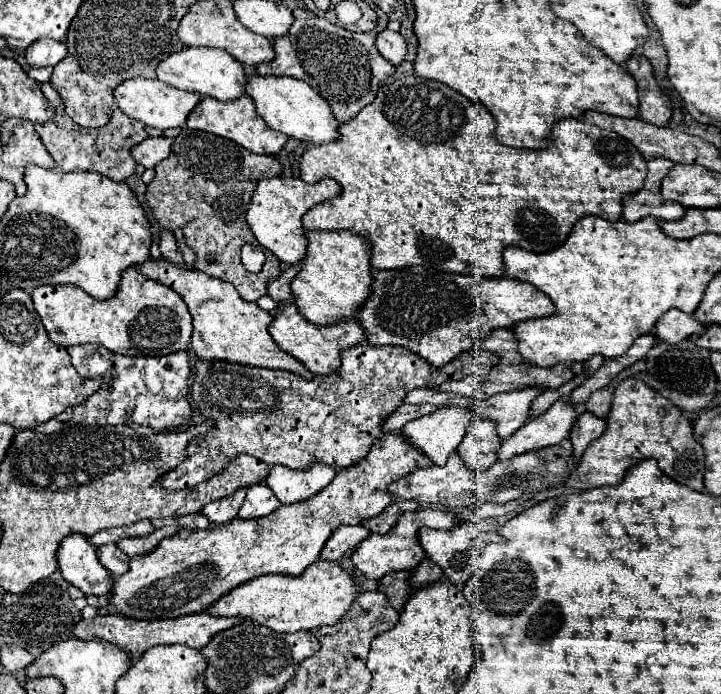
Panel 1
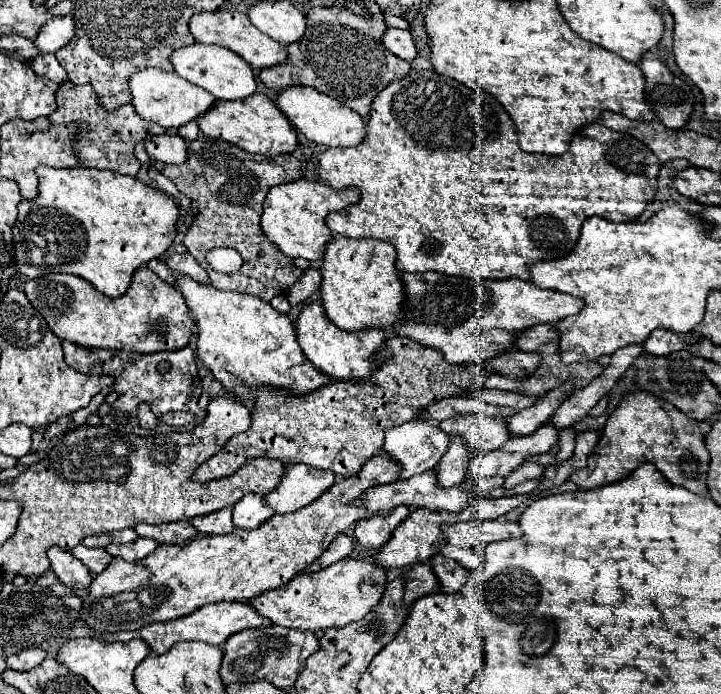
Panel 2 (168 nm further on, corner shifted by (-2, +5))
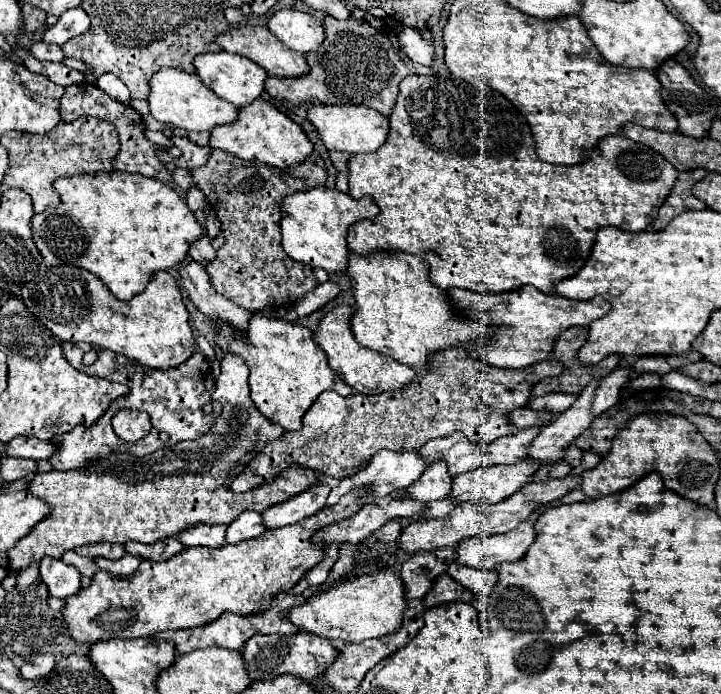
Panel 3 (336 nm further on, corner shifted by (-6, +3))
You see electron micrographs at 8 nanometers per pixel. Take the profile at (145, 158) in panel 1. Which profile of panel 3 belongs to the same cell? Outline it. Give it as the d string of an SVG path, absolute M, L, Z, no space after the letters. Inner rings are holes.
M172 137L172 143L182 149L182 157L178 157L174 161L176 167L184 167L184 169L202 167L212 153L212 147L198 147L196 143L192 143L186 137Z

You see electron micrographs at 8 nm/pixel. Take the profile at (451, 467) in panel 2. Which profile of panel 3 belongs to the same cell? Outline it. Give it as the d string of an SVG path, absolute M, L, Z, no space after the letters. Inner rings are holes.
M432 463L428 465L426 473L406 489L404 499L414 499L414 501L436 501L436 499L446 499L450 495L450 475L446 463Z

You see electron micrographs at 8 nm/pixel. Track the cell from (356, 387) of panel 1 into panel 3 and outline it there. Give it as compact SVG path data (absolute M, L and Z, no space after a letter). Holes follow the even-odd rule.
M448 349L444 353L434 355L432 367L424 373L424 377L418 375L410 385L406 385L400 391L386 391L380 395L356 393L350 397L340 397L334 391L326 391L318 395L318 399L306 411L302 419L302 431L286 433L286 439L270 441L264 447L264 451L252 459L248 469L244 469L244 473L240 473L232 481L232 489L236 493L250 491L254 487L274 481L274 477L278 477L286 467L292 467L292 465L314 469L334 479L344 479L344 477L350 477L362 471L362 467L366 467L366 463L370 463L370 459L382 449L412 451L412 449L420 449L430 439L446 437L446 435L452 435L454 431L464 433L466 439L472 443L488 447L494 439L516 433L508 415L510 411L528 405L532 385L536 385L540 379L546 379L546 377L558 377L560 373L562 373L562 363L558 363L556 359L548 359L538 365L524 367L524 369L500 369L500 367L492 367L490 363L482 363L482 359L478 359L478 355L470 351Z

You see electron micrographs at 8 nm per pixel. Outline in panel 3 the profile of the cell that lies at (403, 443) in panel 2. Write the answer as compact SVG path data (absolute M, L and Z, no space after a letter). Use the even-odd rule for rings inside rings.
M378 451L378 455L372 457L372 461L368 463L366 469L358 471L356 475L352 477L346 477L342 479L328 495L326 499L326 505L336 505L338 499L354 489L364 489L366 495L358 499L358 505L368 505L372 503L374 499L380 499L380 497L386 497L390 495L392 491L400 491L400 489L406 489L410 487L410 483L414 483L424 471L426 471L426 463L422 457L418 457L418 451L402 451L402 453L394 453L394 451Z

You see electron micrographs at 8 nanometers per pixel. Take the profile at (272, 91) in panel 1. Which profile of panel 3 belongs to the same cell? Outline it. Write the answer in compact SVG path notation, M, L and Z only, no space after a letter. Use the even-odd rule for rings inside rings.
M312 105L308 111L308 121L318 129L326 149L346 151L346 153L372 153L382 141L386 141L390 123L382 113L366 105Z

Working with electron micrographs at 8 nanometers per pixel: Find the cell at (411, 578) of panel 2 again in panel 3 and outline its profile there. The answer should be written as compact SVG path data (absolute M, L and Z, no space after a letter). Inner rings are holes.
M442 575L440 579L436 579L430 593L424 597L426 609L438 607L442 603L452 603L452 601L462 601L462 603L472 603L474 605L476 595L472 591L466 591L466 587L462 587L460 583L456 583L448 575Z

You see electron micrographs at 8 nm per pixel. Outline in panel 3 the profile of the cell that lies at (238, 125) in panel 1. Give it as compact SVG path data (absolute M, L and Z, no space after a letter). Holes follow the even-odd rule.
M256 99L254 103L242 107L234 123L214 127L210 135L210 145L214 149L232 153L238 159L260 161L260 163L280 167L280 169L300 165L314 151L314 145L308 141L302 127L296 125L292 119L288 119L284 113L280 113L276 107L272 107L264 99Z

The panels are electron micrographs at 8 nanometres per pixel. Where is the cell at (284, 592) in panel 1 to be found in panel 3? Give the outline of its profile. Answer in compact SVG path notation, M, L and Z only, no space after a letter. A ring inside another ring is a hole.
M378 571L374 575L344 581L326 593L310 597L304 605L294 607L288 617L294 625L298 625L300 631L308 631L330 641L360 643L398 631L406 611L404 593L406 591L400 577L396 577L392 571Z

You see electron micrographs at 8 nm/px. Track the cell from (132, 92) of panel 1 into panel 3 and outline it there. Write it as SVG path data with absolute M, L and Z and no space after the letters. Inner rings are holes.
M162 69L150 79L150 115L158 121L172 123L174 127L182 127L186 131L210 131L218 125L228 125L238 119L238 107L214 95L198 75L190 75L184 71Z

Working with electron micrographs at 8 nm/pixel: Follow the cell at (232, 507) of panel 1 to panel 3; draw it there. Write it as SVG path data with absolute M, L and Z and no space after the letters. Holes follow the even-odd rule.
M198 525L182 531L176 535L176 539L188 549L188 547L222 547L226 525Z

